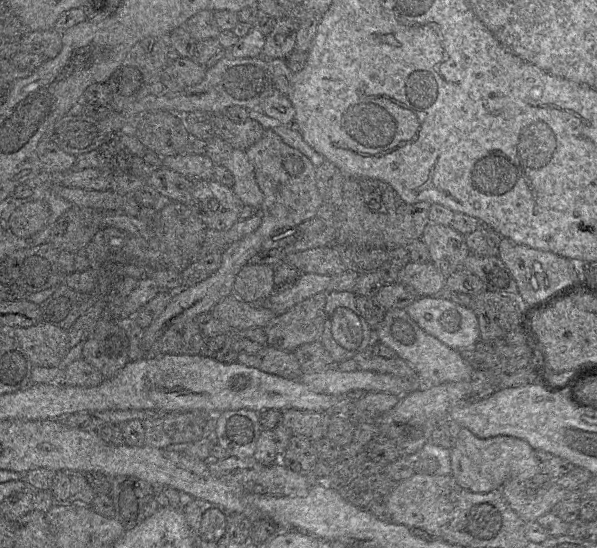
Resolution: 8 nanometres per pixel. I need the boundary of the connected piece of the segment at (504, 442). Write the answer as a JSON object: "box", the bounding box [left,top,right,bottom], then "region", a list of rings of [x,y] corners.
{"box":[450,428,539,493],"region":[[[461,428],[450,451],[451,475],[461,487],[474,493],[501,490],[508,480],[529,481],[539,473],[536,451],[528,442],[516,437],[479,438],[467,428]]]}

